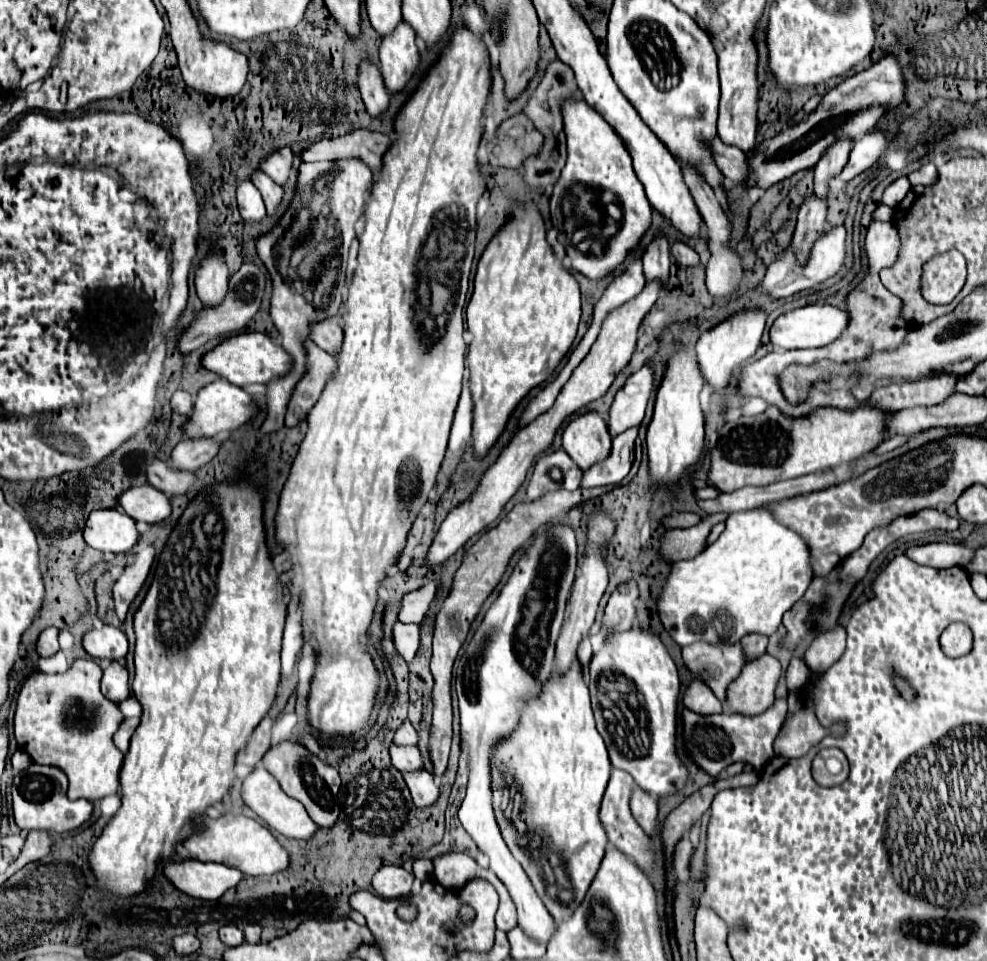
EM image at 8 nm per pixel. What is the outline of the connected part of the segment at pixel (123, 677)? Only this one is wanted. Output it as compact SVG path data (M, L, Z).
M117 661L109 663L103 671L103 679L101 679L101 691L107 699L111 699L113 703L121 703L125 701L131 691L129 691L129 675L127 669L121 667Z

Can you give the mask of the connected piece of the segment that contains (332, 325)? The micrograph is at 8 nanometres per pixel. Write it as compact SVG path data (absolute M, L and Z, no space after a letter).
M333 317L333 319L325 319L323 323L313 325L311 341L337 359L343 345L343 327L339 325L339 319Z

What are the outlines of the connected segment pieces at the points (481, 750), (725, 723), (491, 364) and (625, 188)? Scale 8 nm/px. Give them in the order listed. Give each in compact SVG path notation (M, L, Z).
M565 525L549 527L535 537L527 555L513 569L507 585L487 611L481 627L457 665L455 691L461 711L461 741L469 751L467 797L459 809L459 821L475 845L489 857L491 871L509 889L519 915L519 927L539 943L547 943L555 931L555 921L535 893L523 867L511 855L491 807L491 759L499 743L515 731L519 715L529 699L539 695L543 683L553 675L555 641L563 625L565 603L577 567L575 533Z
M777 699L775 705L771 705L765 713L761 715L741 715L741 713L719 713L719 715L697 715L689 709L683 711L683 739L687 745L687 751L691 753L691 759L705 769L709 775L717 777L725 767L729 767L735 761L747 761L751 763L757 771L761 771L773 757L773 741L779 735L779 729L785 721L785 713L787 713L788 705L785 699Z
M523 205L513 219L493 237L479 259L475 287L467 305L467 325L473 341L467 353L469 389L473 395L473 453L477 459L485 457L499 441L515 407L529 395L529 391L547 381L557 365L571 349L581 317L579 285L573 275L563 269L545 241L545 225L533 205Z
M569 99L563 103L563 121L567 135L567 163L561 171L559 181L553 187L551 195L551 223L553 227L565 235L565 251L571 259L571 269L581 273L587 279L603 279L613 273L627 255L639 247L645 231L651 227L651 205L645 197L643 185L637 179L629 151L623 147L623 141L609 123L583 99Z

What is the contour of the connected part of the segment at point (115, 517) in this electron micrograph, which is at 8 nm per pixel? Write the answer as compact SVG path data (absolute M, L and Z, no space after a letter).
M119 509L93 511L85 523L83 535L89 547L107 555L127 553L139 541L137 523Z

